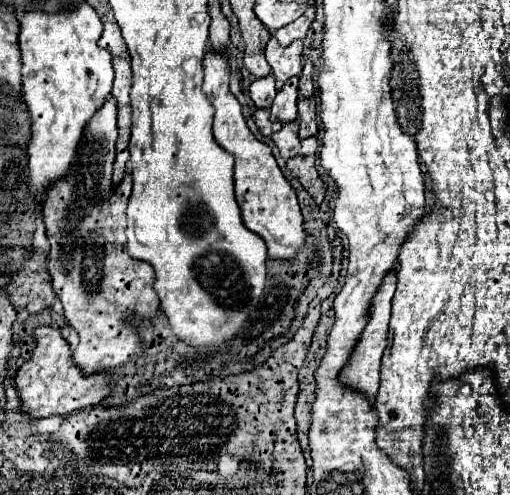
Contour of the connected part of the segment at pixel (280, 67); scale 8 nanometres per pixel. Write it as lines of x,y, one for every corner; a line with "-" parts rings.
272,37
266,43
264,55
272,67
274,77
276,77
278,91
284,87
284,83
290,77
300,75
300,71
302,71
302,41
294,41
288,47
280,47
280,43

